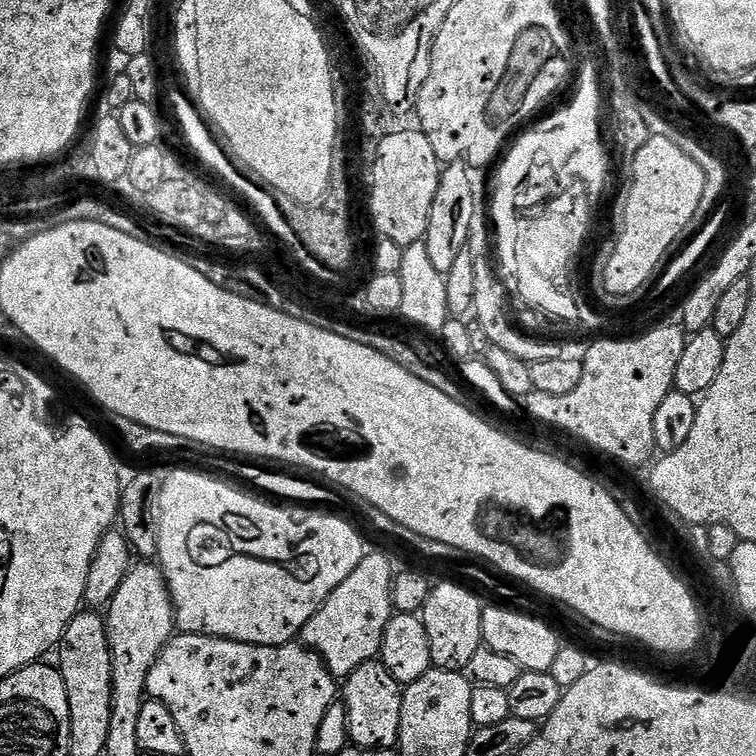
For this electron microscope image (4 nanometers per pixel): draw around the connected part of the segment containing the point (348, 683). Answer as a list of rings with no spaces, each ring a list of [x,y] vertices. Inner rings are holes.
[[[379,659],[366,662],[354,670],[342,684],[342,699],[348,714],[348,738],[358,748],[395,749],[402,730],[402,698],[404,688],[386,670]]]

